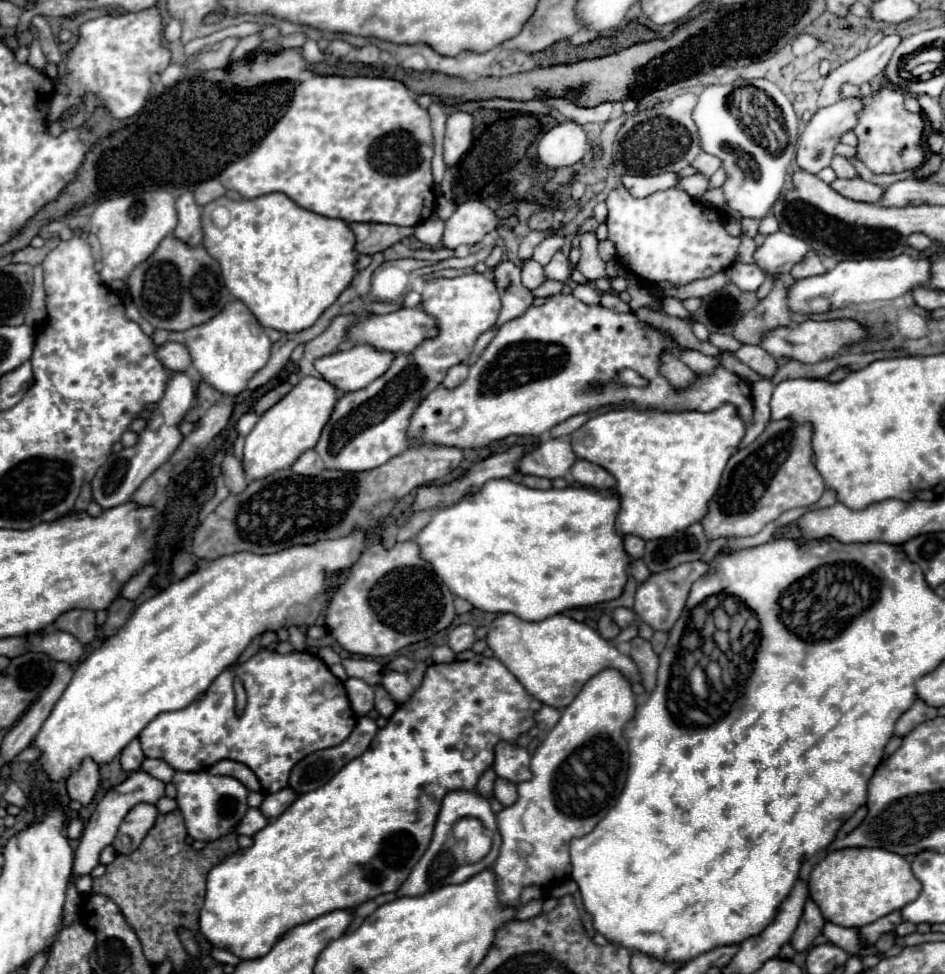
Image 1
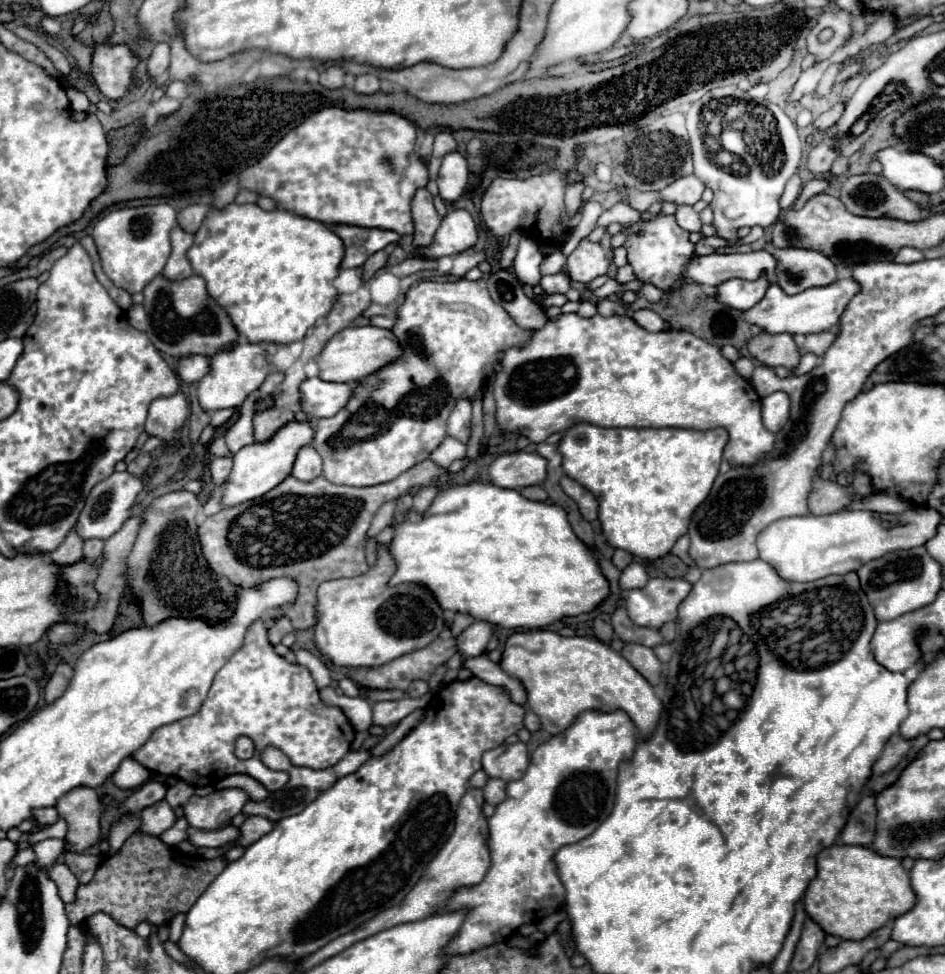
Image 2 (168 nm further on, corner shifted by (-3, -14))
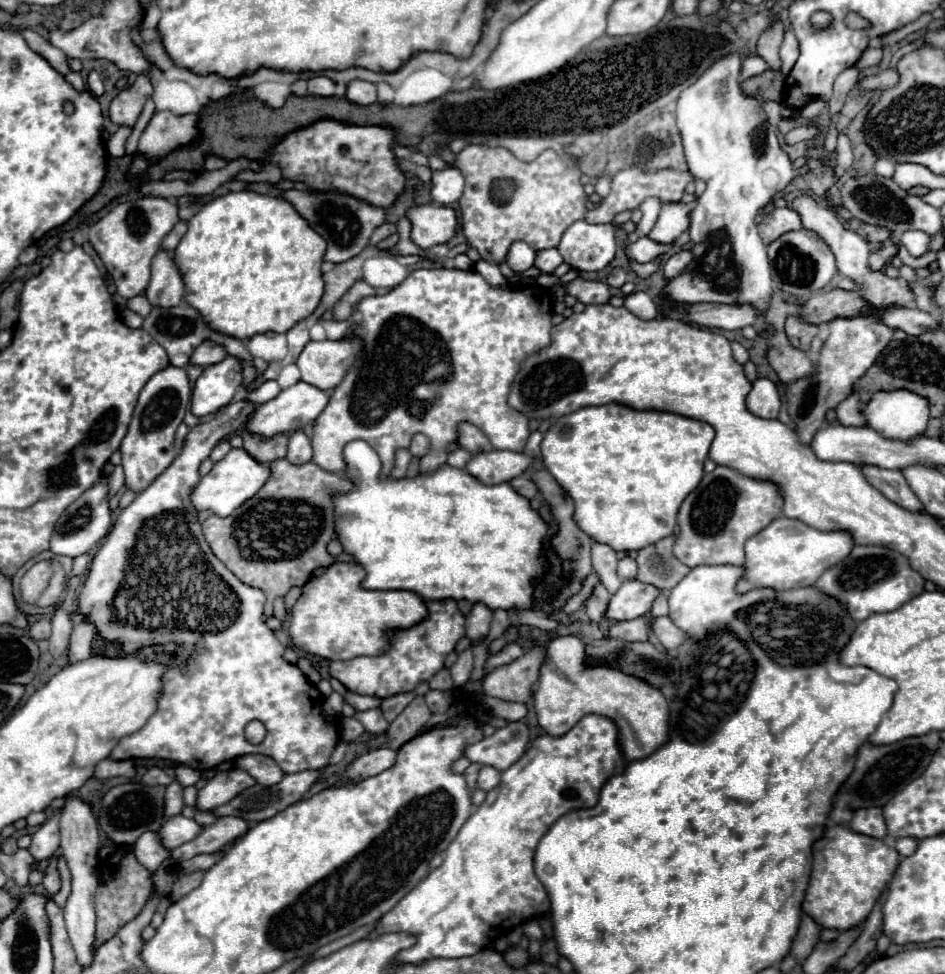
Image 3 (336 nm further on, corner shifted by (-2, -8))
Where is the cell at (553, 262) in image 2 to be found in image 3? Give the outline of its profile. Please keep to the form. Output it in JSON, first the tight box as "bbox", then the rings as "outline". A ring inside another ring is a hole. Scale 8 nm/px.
{"bbox":[534,248,562,272],"outline":[[[548,248],[548,250],[538,250],[536,252],[536,260],[534,260],[534,266],[540,270],[540,272],[554,272],[560,264],[562,264],[562,256],[556,248]]]}

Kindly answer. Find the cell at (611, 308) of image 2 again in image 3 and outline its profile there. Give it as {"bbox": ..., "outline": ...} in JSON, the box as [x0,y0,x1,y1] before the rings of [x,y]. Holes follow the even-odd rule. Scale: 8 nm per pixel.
{"bbox":[564,276,610,304],"outline":[[[582,276],[564,284],[564,290],[566,290],[566,294],[574,296],[582,304],[606,304],[608,298],[610,298],[610,290],[604,282],[586,280]]]}

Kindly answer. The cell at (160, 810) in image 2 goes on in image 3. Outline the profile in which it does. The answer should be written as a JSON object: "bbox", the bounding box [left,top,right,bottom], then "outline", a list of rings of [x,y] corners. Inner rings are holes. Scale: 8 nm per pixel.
{"bbox":[164,782,184,816],"outline":[[[172,782],[166,788],[166,800],[164,800],[164,812],[166,816],[176,816],[180,814],[184,808],[184,800],[182,800],[182,784],[180,782]]]}

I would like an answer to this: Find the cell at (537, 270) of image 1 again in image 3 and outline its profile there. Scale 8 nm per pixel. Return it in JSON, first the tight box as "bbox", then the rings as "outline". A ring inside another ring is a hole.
{"bbox":[506,240,536,272],"outline":[[[520,240],[520,242],[512,242],[512,246],[508,250],[506,264],[514,272],[524,272],[524,270],[528,270],[528,268],[534,266],[534,258],[536,258],[536,250]]]}

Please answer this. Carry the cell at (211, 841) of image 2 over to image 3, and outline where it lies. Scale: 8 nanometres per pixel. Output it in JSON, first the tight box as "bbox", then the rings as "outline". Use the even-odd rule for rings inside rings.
{"bbox":[156,814,202,850],"outline":[[[178,814],[178,816],[166,818],[166,822],[162,824],[162,828],[156,836],[160,838],[160,844],[166,850],[174,850],[176,846],[182,846],[184,842],[190,842],[194,836],[198,836],[200,830],[202,830],[200,824],[196,824],[194,820]]]}

